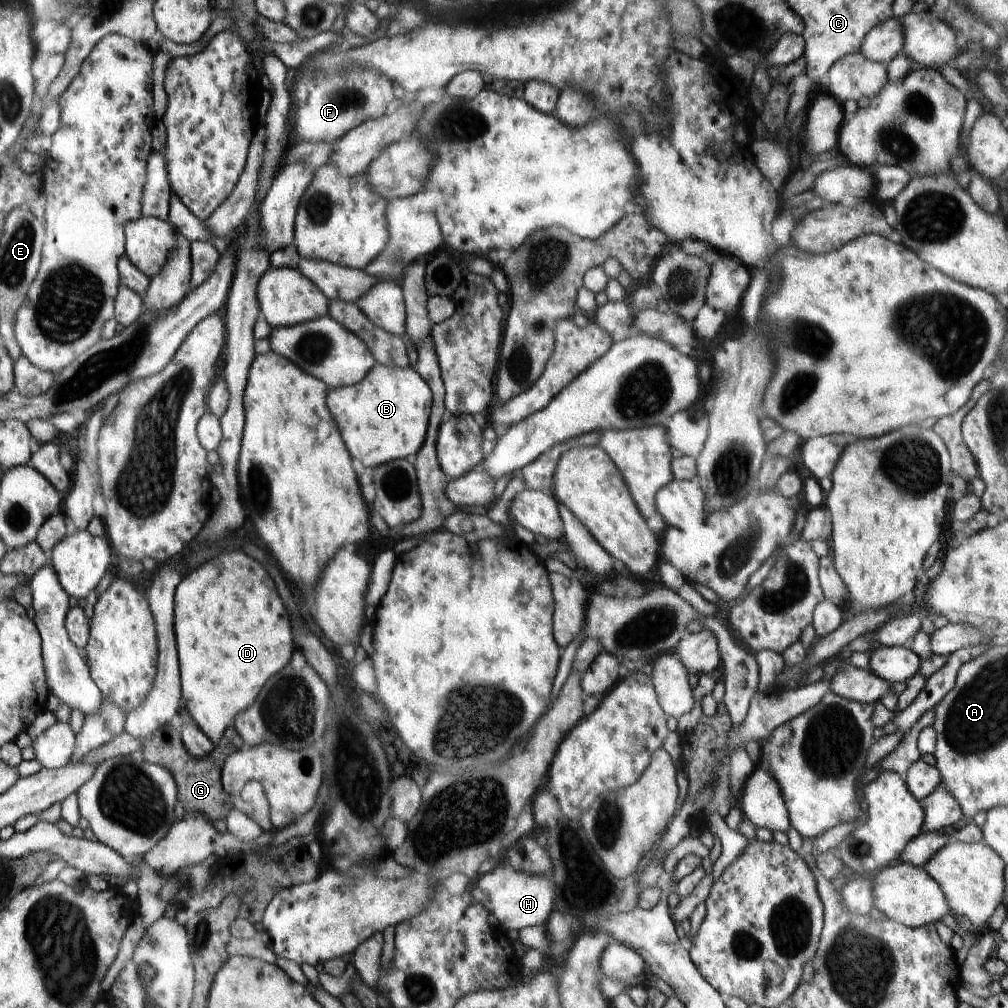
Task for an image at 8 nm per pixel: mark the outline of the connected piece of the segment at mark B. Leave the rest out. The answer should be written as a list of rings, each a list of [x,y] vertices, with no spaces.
[[[374,364],[369,373],[356,384],[330,389],[327,407],[334,418],[336,426],[347,445],[352,450],[352,458],[360,460],[368,469],[386,465],[387,462],[406,459],[418,454],[426,444],[432,395],[427,382],[412,367],[398,367]]]

